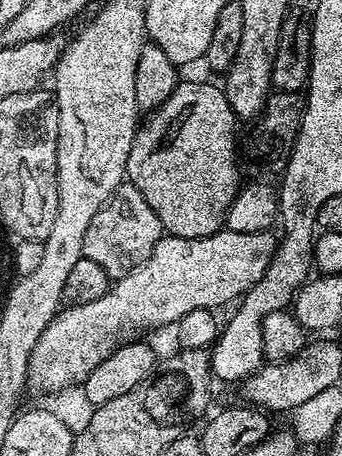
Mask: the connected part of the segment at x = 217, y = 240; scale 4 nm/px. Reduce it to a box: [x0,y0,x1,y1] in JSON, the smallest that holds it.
[26,230,276,391]

